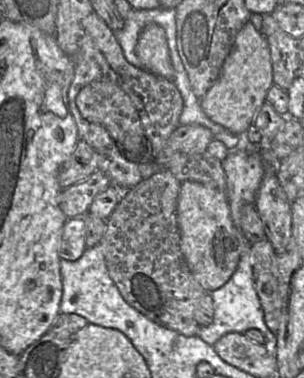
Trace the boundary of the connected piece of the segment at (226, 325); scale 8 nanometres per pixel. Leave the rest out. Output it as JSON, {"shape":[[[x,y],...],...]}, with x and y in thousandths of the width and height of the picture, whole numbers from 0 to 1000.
{"shape":[[[819,656],[793,675],[780,709],[760,735],[727,759],[691,772],[704,802],[704,839],[694,857],[664,862],[651,889],[701,913],[730,889],[757,878],[806,881],[822,868],[855,873],[905,934],[908,886],[885,870],[868,825],[842,772],[836,743],[832,675]]]}

